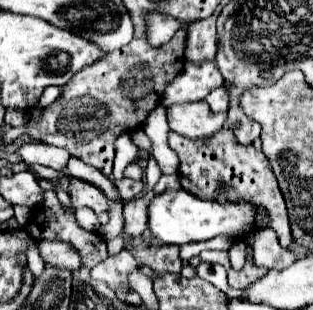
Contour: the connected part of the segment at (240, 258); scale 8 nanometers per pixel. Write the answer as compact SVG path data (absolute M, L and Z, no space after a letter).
M244 241L238 242L239 243L233 243L229 249L230 262L232 267L236 270L242 269L246 261L246 244Z

